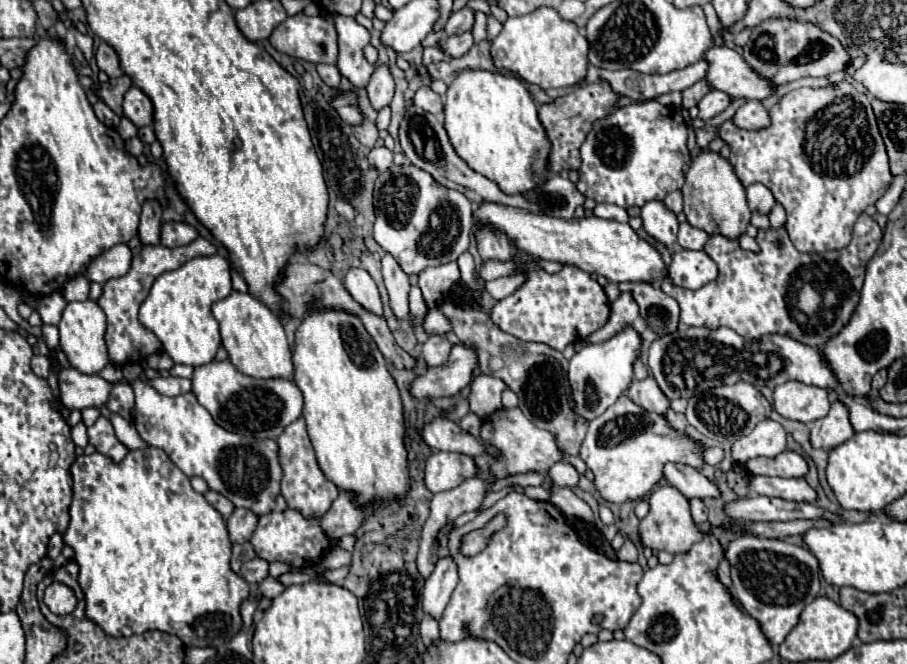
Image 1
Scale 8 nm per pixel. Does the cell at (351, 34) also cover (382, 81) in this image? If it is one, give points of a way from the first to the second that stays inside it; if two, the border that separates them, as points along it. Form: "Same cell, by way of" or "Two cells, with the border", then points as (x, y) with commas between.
Two cells, with the border (366, 88), (367, 82), (370, 80), (371, 74), (374, 72), (375, 66)

